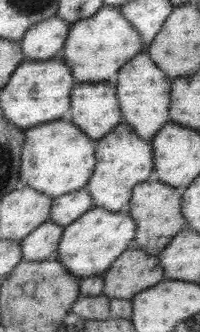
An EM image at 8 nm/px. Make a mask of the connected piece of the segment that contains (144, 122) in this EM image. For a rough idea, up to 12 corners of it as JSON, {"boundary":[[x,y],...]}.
{"boundary":[[146,53],[119,70],[122,120],[146,141],[170,122],[169,80]]}

